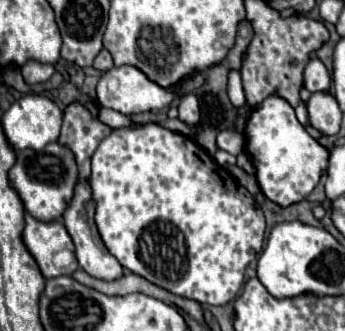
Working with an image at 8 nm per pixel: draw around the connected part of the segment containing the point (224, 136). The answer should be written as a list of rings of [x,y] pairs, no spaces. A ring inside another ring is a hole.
[[[227,129],[225,133],[219,133],[217,145],[223,151],[229,151],[233,155],[239,155],[243,151],[243,135],[237,133],[237,131],[233,131],[233,129]]]

